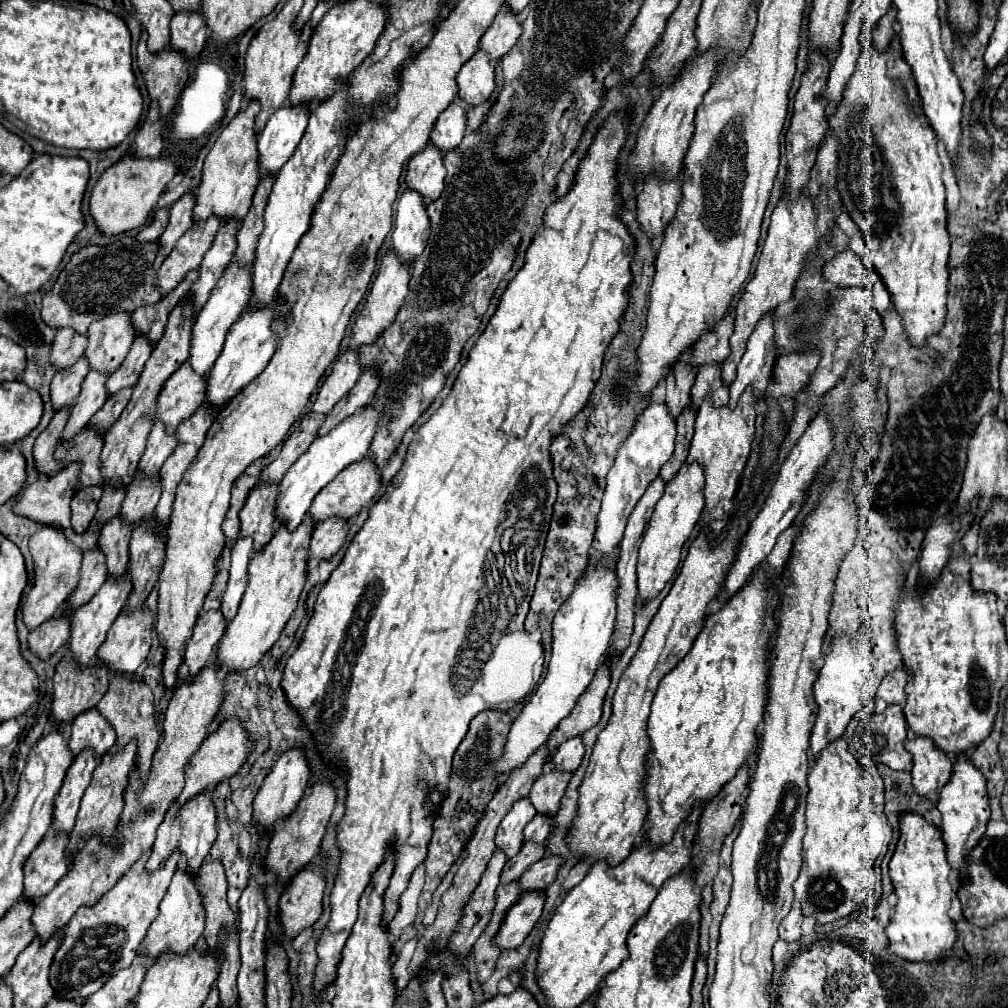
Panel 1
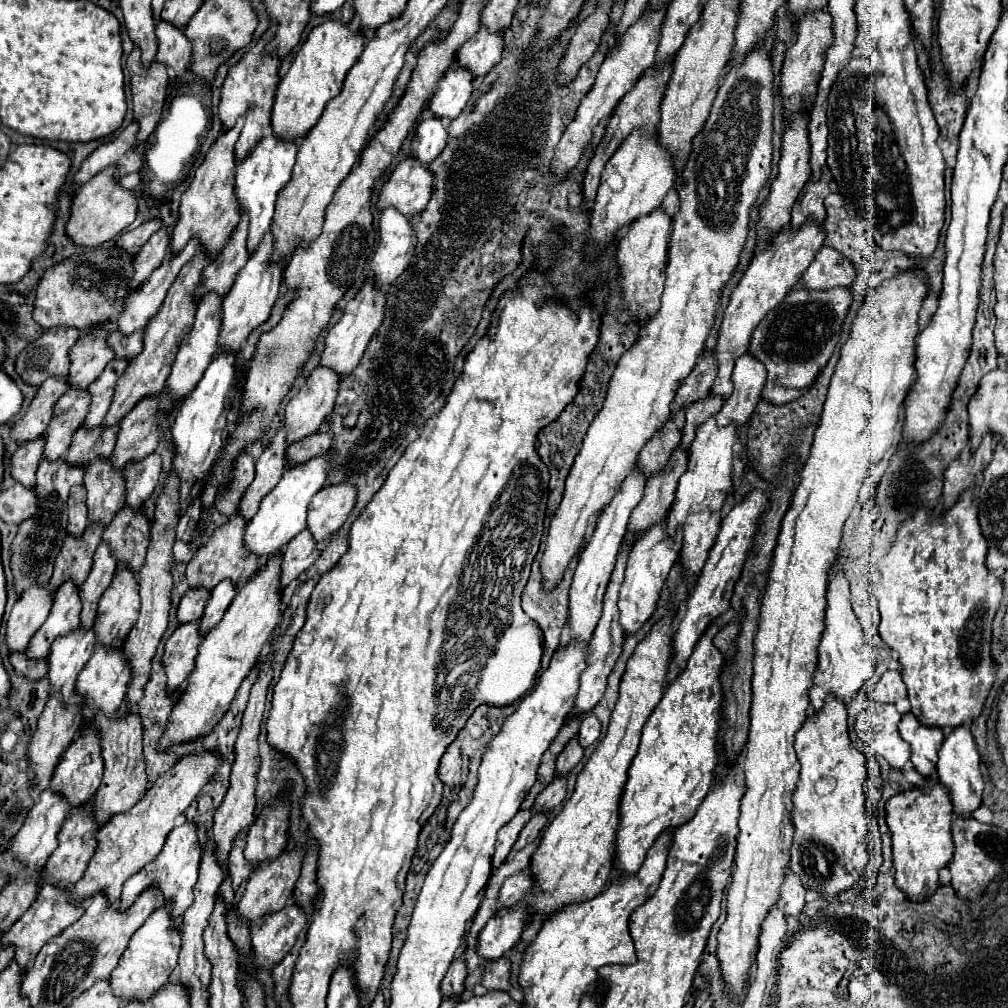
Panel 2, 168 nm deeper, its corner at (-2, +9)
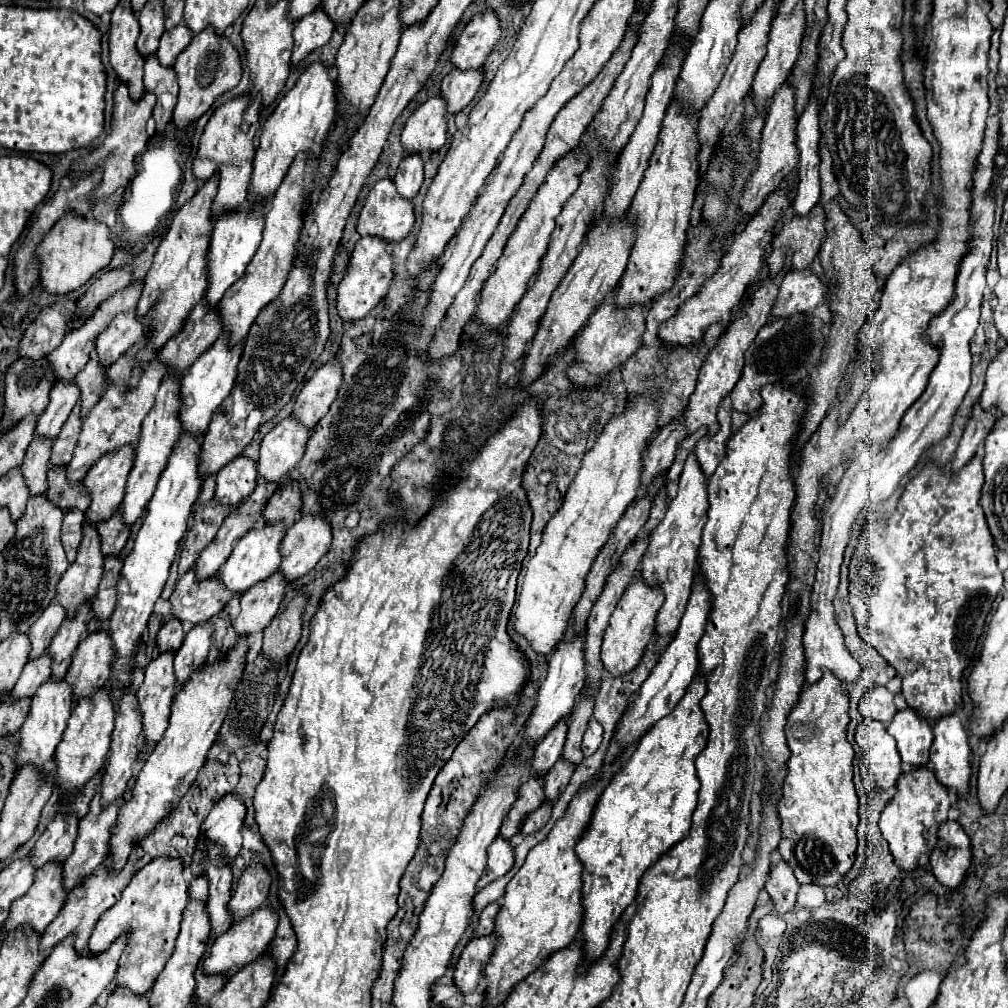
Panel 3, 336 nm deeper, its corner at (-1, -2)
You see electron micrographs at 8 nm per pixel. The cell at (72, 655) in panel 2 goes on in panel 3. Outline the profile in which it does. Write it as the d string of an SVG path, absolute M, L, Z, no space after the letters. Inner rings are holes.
M50 678L50 680L46 680L46 684L42 684L42 688L38 688L38 692L32 696L32 708L28 712L28 718L20 728L22 746L16 752L18 766L30 762L30 764L36 764L42 768L48 760L52 760L54 750L56 750L58 742L62 740L62 732L70 718L72 700L74 700L74 690L66 682L66 678L60 678L60 680Z

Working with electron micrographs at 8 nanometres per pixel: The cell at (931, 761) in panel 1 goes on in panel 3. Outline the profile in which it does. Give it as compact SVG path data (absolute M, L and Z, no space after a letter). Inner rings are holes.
M906 708L894 716L888 726L888 732L898 742L898 752L902 756L904 766L920 768L928 764L930 746L934 740L934 732L928 720L920 720L914 710Z

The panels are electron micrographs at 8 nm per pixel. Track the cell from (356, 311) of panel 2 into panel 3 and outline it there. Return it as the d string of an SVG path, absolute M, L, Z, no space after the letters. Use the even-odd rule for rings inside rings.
M334 356L328 364L320 366L312 378L304 384L294 404L294 416L308 428L314 428L318 420L328 412L338 388L342 386L342 364L340 356Z

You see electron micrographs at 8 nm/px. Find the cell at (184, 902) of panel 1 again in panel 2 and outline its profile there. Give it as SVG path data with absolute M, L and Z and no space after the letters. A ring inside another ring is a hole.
M167 907L157 909L135 931L135 935L129 941L127 951L119 959L119 965L113 969L113 973L109 977L113 995L119 997L123 1003L151 999L159 989L163 989L163 985L167 983L171 971L177 967L179 949L181 949L179 927L167 915Z

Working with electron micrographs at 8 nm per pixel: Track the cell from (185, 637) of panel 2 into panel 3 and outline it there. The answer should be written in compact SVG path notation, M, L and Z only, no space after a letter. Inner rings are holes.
M162 652L146 666L146 678L138 688L138 704L142 710L144 738L152 748L166 732L170 706L178 688L174 680L174 652Z

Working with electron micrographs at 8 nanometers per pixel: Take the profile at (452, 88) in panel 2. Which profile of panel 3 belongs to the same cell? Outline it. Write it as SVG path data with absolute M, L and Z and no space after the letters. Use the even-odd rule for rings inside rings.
M432 96L408 118L402 132L402 144L412 152L440 150L446 144L446 130L446 100L442 100L442 96Z

